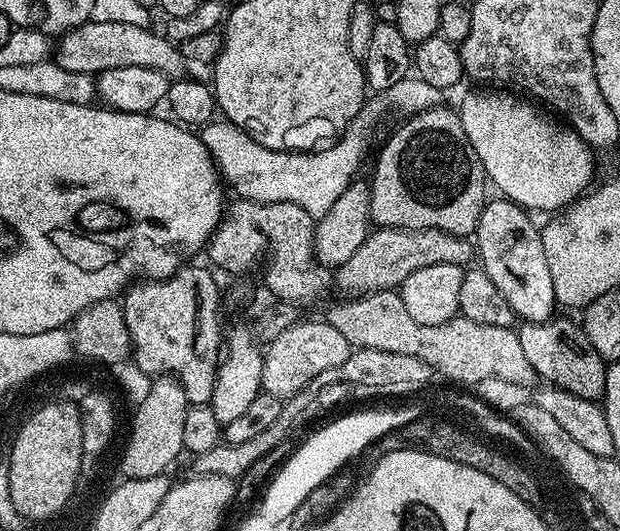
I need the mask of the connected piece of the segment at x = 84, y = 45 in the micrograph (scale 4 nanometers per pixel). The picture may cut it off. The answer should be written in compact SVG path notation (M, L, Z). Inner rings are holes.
M90 19L71 31L65 31L52 51L53 62L59 63L72 73L84 73L97 77L104 69L121 69L123 65L144 65L156 69L171 81L187 74L188 62L179 44L166 38L165 34L150 31L149 26L128 25L124 21L96 21Z

